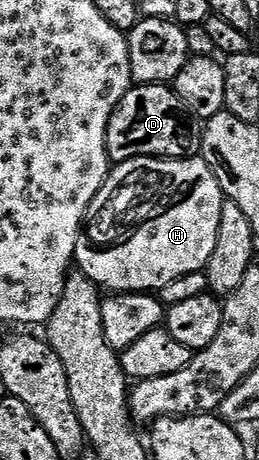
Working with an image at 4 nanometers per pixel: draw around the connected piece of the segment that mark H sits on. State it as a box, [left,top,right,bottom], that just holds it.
[75,171,226,293]

